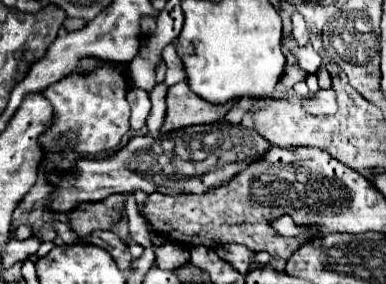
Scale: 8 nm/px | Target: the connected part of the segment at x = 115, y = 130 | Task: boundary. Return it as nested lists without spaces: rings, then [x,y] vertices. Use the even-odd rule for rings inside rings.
[[[102,61],[98,69],[92,69],[90,73],[70,73],[42,91],[54,107],[52,125],[38,137],[44,153],[42,161],[48,163],[46,181],[50,185],[74,167],[76,161],[104,151],[114,151],[120,145],[122,135],[130,129],[130,105],[126,101],[126,91],[126,75],[118,71],[118,65],[112,61]]]

